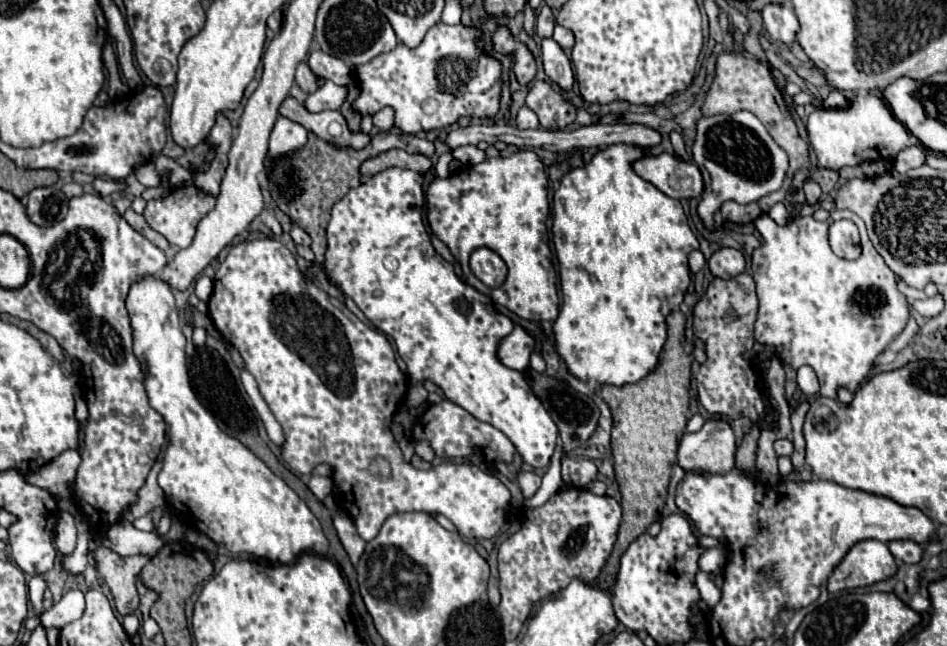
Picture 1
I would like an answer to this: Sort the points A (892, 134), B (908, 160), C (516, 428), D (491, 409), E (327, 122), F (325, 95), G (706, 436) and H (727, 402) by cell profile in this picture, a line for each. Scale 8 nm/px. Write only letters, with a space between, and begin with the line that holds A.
A
B
C D
E
F
G
H

